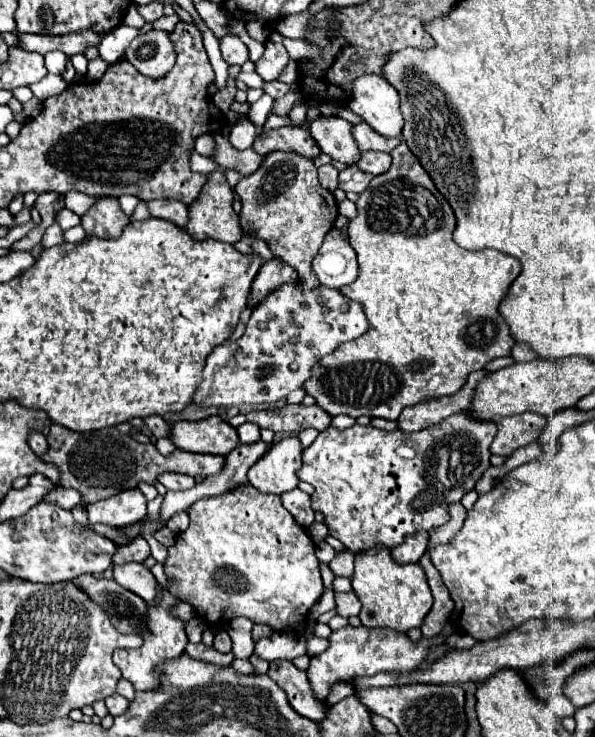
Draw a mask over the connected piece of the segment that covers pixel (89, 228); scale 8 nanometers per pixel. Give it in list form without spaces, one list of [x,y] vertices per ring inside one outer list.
[[[102,197],[96,201],[94,207],[90,207],[82,217],[82,227],[88,235],[94,237],[118,237],[122,229],[128,225],[130,217],[120,209],[120,203],[116,197]]]

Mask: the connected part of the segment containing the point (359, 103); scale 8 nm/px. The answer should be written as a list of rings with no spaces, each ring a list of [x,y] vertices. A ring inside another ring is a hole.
[[[376,73],[360,75],[352,81],[348,107],[384,137],[398,137],[402,133],[404,119],[398,109],[398,93],[384,77]]]

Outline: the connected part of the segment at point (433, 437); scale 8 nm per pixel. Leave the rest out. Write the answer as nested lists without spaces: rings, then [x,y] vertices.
[[[460,411],[458,415],[446,417],[444,421],[416,433],[388,433],[372,425],[354,425],[344,431],[330,427],[322,431],[310,447],[304,449],[304,465],[298,471],[298,477],[314,485],[316,491],[312,495],[312,507],[314,511],[324,513],[324,523],[328,525],[330,535],[342,541],[346,549],[354,553],[366,551],[374,545],[386,545],[392,549],[400,545],[406,535],[418,531],[432,533],[432,529],[438,529],[450,521],[448,507],[452,503],[460,503],[490,467],[490,445],[494,437],[496,423],[476,421],[468,411]]]

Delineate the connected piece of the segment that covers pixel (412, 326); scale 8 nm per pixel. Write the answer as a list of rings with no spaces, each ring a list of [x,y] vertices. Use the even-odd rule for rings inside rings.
[[[406,143],[392,149],[390,155],[392,167],[386,173],[376,175],[356,201],[358,217],[348,223],[348,231],[350,245],[358,255],[360,273],[354,283],[340,289],[346,297],[364,305],[372,327],[362,337],[344,343],[342,349],[322,357],[322,361],[314,365],[312,377],[304,383],[306,393],[332,417],[368,415],[398,419],[404,407],[426,401],[426,397],[452,395],[472,371],[484,369],[496,357],[510,355],[510,349],[514,347],[514,337],[498,307],[514,279],[520,275],[520,261],[494,249],[466,251],[454,243],[454,211],[420,161]],[[424,191],[430,191],[436,197],[436,203],[430,203],[424,197]]]

